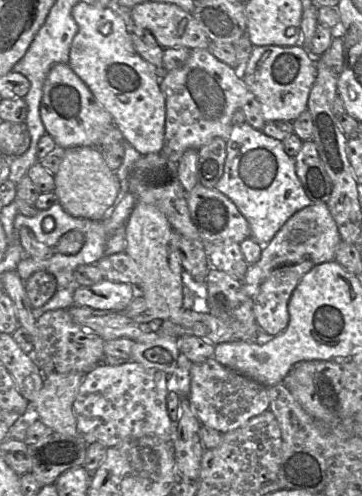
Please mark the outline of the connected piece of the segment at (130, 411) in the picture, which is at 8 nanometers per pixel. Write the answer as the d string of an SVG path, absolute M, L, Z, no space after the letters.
M132 361L118 365L97 364L85 375L74 401L77 429L88 444L98 441L108 448L143 436L155 436L162 440L173 441L176 423L171 420L167 411L169 378L170 376L160 370L147 368Z

